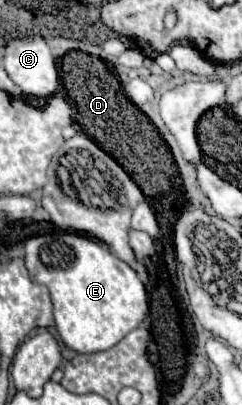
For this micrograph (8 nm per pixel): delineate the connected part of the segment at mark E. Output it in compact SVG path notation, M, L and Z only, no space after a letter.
M38 235L24 241L24 263L30 273L30 279L38 285L48 287L52 299L52 313L54 313L54 327L58 337L66 347L76 353L100 353L114 347L122 341L132 329L136 329L142 319L148 315L148 297L142 281L138 279L136 271L114 257L102 243L80 237L80 235Z

